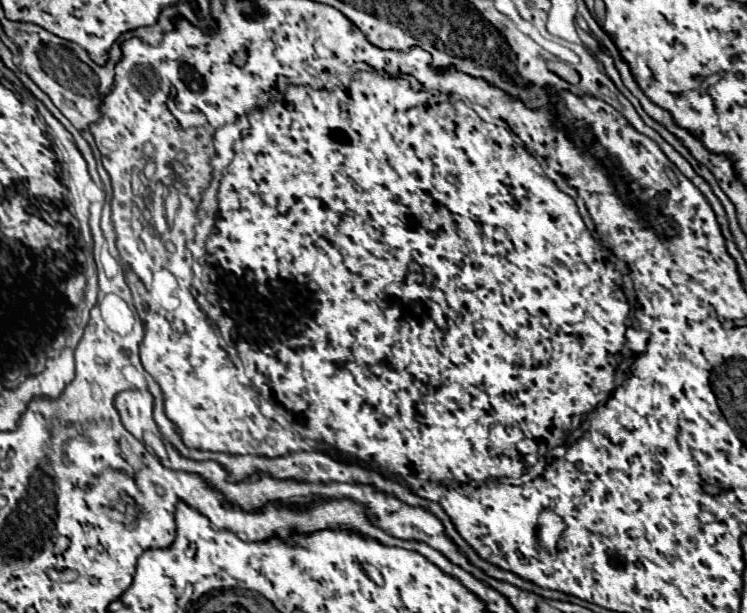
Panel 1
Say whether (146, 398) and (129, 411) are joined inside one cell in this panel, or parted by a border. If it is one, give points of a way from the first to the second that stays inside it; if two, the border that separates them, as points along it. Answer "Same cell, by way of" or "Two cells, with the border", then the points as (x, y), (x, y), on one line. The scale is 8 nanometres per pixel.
Same cell, by way of (133, 406)

